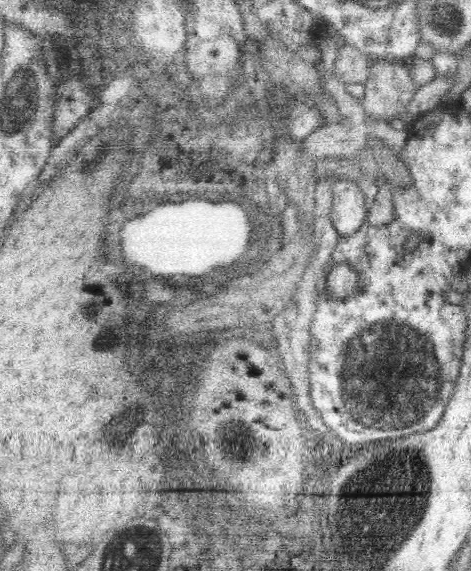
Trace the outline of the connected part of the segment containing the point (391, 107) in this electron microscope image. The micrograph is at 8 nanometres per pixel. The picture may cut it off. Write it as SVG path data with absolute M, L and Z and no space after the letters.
M384 58L373 59L369 66L369 78L364 86L366 89L361 101L365 111L385 124L399 118L404 121L409 131L415 120L411 118L406 106L412 101L415 92L421 88L421 85L413 82L407 63L404 61L392 62L384 60Z

